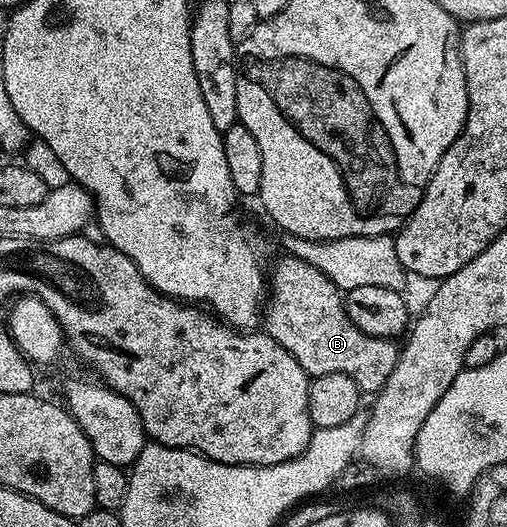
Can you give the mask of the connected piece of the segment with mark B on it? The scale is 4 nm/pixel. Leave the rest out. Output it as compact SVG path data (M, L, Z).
M283 254L278 264L273 264L268 275L268 298L264 303L264 331L277 343L284 345L292 357L302 366L307 375L313 377L324 373L344 373L356 381L359 392L377 393L388 381L392 369L396 369L396 361L400 350L394 339L381 339L366 335L348 317L343 292L307 261L298 260L297 257Z

